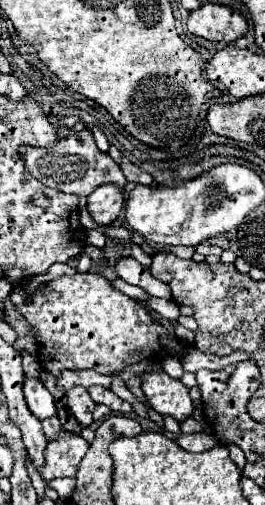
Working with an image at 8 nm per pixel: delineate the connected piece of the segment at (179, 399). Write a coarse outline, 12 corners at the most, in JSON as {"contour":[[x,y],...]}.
{"contour":[[167,372],[143,374],[153,410],[185,420],[193,412],[189,388]]}

